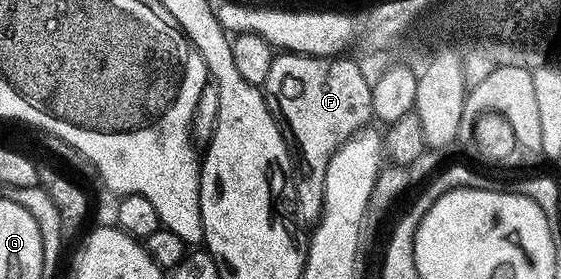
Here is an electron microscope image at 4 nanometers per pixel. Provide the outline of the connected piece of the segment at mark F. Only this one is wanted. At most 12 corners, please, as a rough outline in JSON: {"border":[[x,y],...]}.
{"border":[[279,53],[261,85],[297,174],[303,219],[327,162],[372,122],[347,57]]}

